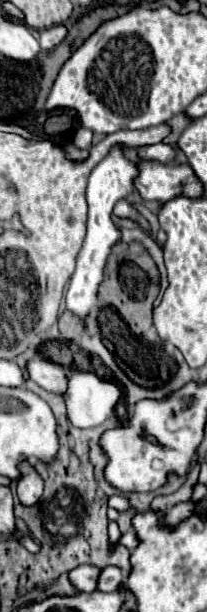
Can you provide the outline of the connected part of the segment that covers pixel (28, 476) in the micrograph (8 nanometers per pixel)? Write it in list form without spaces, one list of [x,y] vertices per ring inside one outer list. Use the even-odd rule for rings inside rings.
[[[23,459],[19,463],[19,479],[17,479],[17,497],[23,505],[35,505],[43,495],[43,479],[39,479],[37,469]]]

